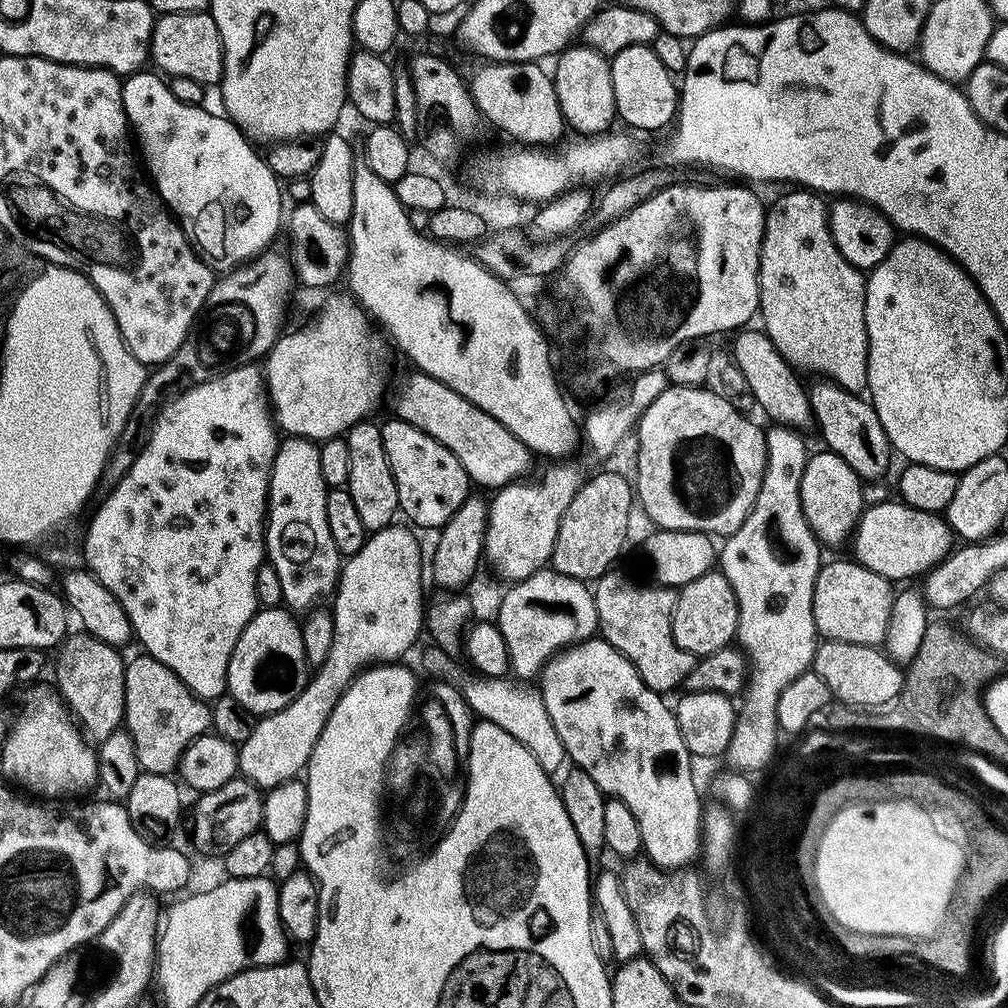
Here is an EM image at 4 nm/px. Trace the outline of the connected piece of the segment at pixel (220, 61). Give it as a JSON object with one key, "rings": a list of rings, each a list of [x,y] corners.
{"rings":[[[207,10],[157,15],[156,25],[152,28],[150,60],[153,65],[157,64],[155,67],[161,73],[169,77],[193,80],[196,84],[219,85],[220,75],[224,72],[224,47],[218,34],[218,22],[214,22],[211,12]]]}

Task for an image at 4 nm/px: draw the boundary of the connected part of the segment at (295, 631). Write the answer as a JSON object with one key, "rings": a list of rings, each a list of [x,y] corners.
{"rings":[[[277,606],[259,609],[235,643],[234,654],[227,666],[227,691],[238,699],[242,706],[255,716],[268,715],[284,709],[294,700],[310,678],[310,666],[305,658],[305,644],[302,642],[300,624],[287,609]]]}

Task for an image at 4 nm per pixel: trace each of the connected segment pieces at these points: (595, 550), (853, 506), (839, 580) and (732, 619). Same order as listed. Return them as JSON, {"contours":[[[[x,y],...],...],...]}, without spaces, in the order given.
{"contours":[[[[600,472],[581,483],[574,494],[570,506],[566,506],[566,514],[562,514],[558,526],[558,538],[554,542],[554,550],[550,561],[551,571],[573,576],[576,580],[595,582],[613,567],[612,564],[620,556],[624,548],[624,539],[628,536],[628,523],[632,520],[632,504],[634,508],[634,488],[624,476],[616,472]]],[[[827,450],[813,451],[802,470],[802,514],[806,514],[806,522],[816,535],[821,545],[840,544],[849,539],[856,531],[860,513],[864,511],[864,484],[860,476],[838,458],[838,454]]],[[[855,559],[832,560],[821,563],[820,573],[814,582],[814,626],[824,640],[838,642],[854,642],[858,646],[871,648],[883,645],[886,638],[886,626],[890,622],[890,606],[894,595],[893,581],[882,578],[882,574],[874,574],[866,566],[856,563]]],[[[713,570],[694,578],[676,592],[676,605],[672,611],[674,642],[697,658],[714,654],[714,650],[729,647],[736,640],[738,630],[738,598],[734,586],[723,572]]]]}

